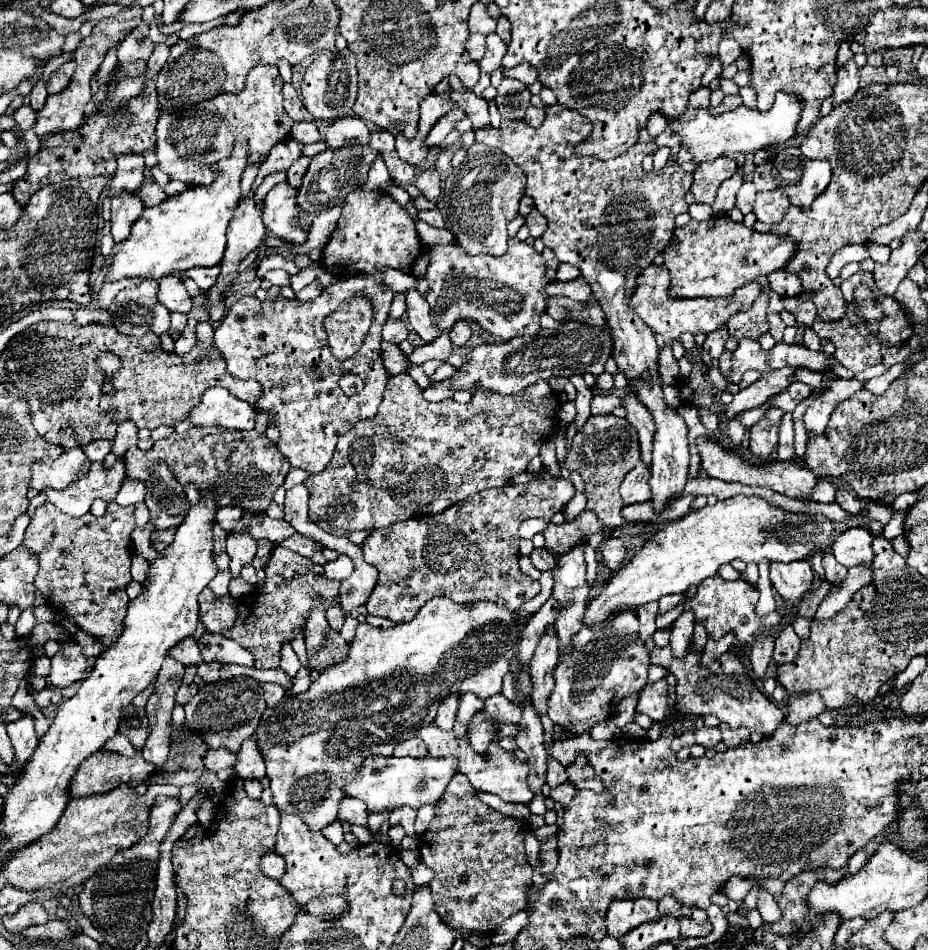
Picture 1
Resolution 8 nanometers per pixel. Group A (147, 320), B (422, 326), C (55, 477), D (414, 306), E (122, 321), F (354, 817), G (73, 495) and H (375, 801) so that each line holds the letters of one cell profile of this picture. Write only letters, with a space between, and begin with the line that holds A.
A E
B D
C
F
G
H

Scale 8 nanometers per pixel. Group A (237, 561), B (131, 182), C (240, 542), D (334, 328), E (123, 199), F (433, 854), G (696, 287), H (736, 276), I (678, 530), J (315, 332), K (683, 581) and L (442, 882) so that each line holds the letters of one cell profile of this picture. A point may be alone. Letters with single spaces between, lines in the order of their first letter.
A C
B
D
E
F L
G H
I K
J

